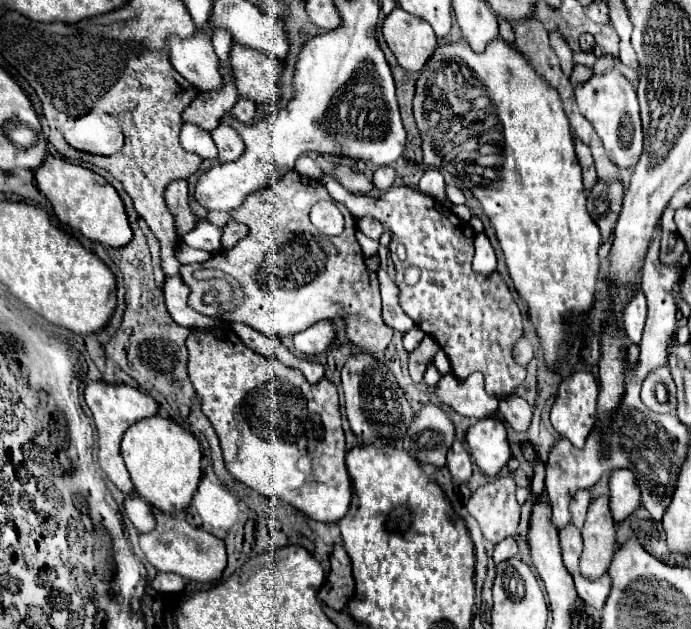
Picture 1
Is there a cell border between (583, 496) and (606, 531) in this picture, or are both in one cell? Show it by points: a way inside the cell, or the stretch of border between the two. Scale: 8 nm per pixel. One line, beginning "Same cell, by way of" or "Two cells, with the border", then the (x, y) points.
Two cells, with the border (581, 529), (584, 525), (585, 517), (587, 516), (587, 511), (592, 499)

